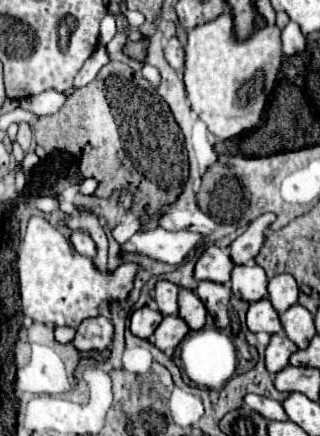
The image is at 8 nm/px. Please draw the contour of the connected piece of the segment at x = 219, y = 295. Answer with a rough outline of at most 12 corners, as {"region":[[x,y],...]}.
{"region":[[200,281],[194,293],[220,329],[228,327],[226,285]]}

